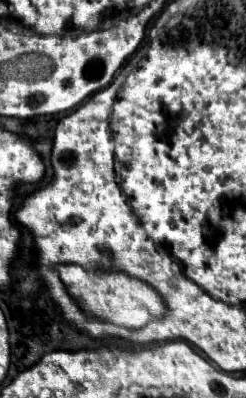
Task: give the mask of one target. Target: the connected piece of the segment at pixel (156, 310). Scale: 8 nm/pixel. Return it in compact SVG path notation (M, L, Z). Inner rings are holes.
M64 264L58 268L58 272L64 284L68 286L68 290L72 292L72 296L78 298L78 302L84 306L84 310L92 316L104 318L106 322L112 322L124 328L142 328L148 320L158 318L164 312L164 302L154 288L122 272L116 272L116 270L86 272L82 266L76 266L76 264Z

